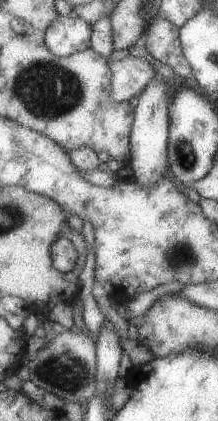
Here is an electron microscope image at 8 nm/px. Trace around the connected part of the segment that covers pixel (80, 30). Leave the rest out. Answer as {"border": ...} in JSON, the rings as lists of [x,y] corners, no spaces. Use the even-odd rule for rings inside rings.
{"border":[[[59,16],[45,33],[45,42],[56,56],[71,56],[91,48],[92,24],[78,16]]]}

